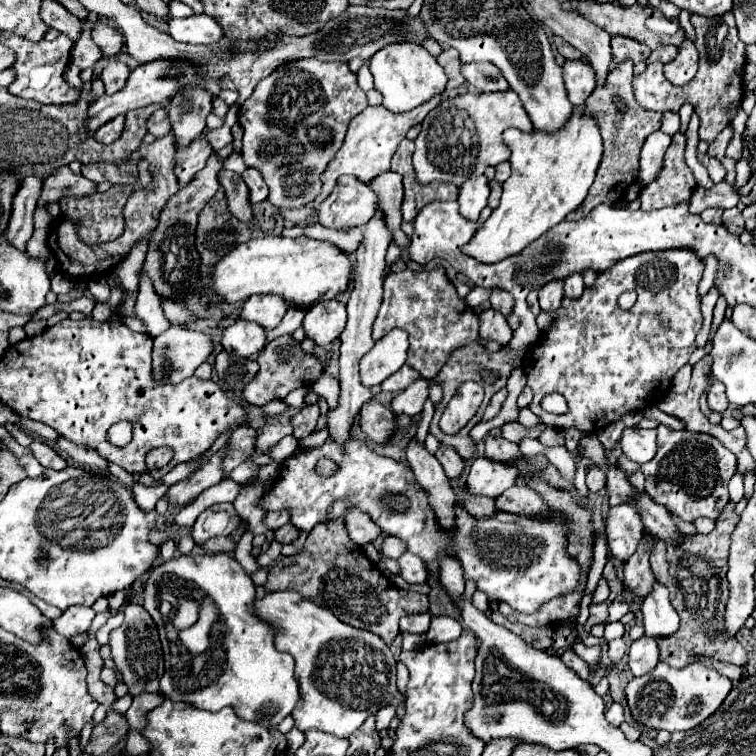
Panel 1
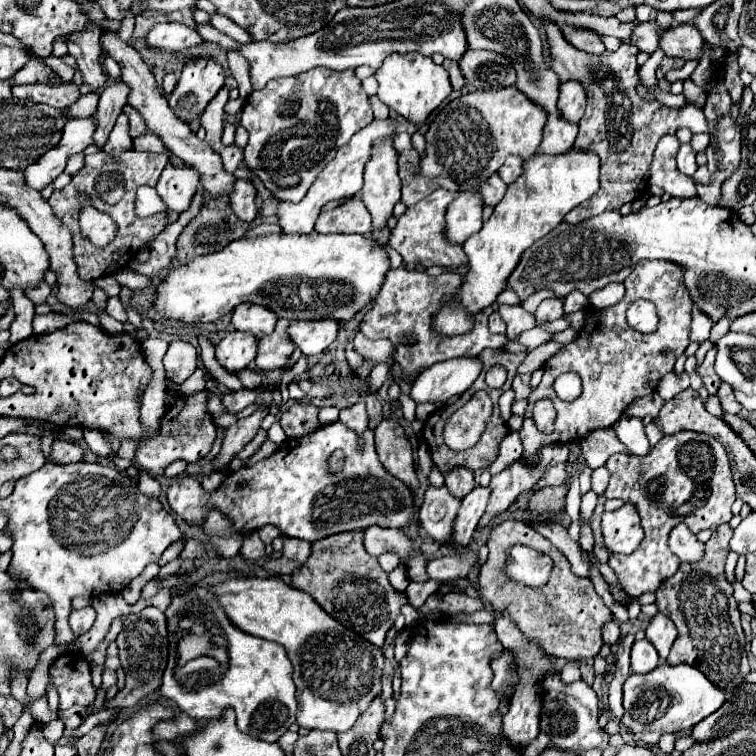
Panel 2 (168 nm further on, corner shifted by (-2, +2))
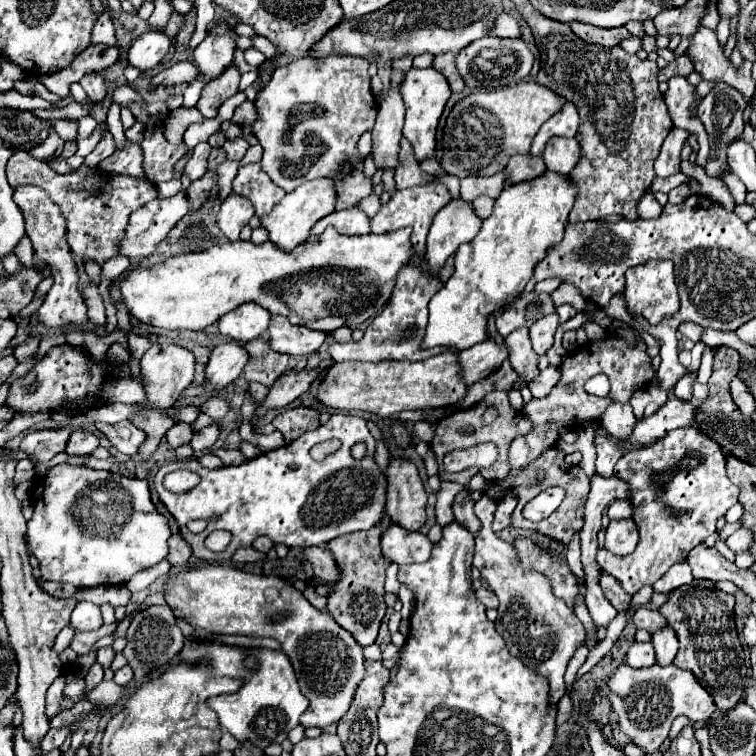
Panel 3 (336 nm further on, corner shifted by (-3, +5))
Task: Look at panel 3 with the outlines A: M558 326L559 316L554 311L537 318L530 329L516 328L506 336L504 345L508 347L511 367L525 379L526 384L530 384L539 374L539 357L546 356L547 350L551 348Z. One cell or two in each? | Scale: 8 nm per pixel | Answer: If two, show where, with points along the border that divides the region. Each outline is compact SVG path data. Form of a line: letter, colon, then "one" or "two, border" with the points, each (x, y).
A: two, border (529, 329), (528, 334), (531, 348), (539, 356)

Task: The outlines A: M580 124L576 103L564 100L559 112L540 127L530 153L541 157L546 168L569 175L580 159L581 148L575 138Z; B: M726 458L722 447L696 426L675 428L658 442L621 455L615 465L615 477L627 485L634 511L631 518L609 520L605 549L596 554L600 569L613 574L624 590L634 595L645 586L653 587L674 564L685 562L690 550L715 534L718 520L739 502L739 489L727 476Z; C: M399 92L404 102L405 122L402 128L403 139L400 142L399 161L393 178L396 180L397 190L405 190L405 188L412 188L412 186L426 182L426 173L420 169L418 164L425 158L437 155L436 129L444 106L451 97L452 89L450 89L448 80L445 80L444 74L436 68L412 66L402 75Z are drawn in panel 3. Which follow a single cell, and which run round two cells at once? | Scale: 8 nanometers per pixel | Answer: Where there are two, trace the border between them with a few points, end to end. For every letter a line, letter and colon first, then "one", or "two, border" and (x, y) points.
A: two, border (574, 137), (553, 136), (545, 144), (541, 156)
B: two, border (631, 516), (636, 524), (638, 533), (635, 548), (624, 555), (604, 550)
C: two, border (403, 138), (405, 137), (409, 141), (413, 154), (419, 161)

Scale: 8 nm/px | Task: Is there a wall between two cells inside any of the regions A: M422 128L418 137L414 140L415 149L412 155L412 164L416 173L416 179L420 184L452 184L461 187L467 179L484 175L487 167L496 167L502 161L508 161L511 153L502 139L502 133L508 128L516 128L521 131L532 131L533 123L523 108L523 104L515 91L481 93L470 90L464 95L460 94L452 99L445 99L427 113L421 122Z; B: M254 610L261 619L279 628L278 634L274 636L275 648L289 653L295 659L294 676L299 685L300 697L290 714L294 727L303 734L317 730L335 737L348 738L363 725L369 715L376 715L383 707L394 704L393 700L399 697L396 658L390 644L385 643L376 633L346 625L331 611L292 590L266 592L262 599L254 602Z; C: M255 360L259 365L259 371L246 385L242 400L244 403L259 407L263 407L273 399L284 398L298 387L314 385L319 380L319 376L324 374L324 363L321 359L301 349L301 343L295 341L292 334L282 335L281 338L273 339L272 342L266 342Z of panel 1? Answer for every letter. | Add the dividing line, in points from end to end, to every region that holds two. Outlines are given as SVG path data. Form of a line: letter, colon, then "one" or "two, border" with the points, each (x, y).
A: one
B: one
C: one

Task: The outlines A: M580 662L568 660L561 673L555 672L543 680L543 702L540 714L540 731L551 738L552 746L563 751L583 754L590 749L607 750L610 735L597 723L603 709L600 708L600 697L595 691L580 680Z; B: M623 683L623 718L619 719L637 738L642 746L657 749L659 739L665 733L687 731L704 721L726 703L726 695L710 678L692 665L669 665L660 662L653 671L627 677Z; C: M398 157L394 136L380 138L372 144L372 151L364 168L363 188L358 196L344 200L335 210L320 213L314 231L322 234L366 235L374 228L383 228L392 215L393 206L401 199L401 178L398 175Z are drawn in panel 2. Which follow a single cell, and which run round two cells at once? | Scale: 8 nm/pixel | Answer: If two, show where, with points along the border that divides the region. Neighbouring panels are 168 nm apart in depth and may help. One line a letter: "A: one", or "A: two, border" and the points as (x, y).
A: two, border (560, 673), (560, 680), (564, 684), (580, 680)
B: one
C: two, border (359, 195), (371, 217), (371, 226), (373, 228)

